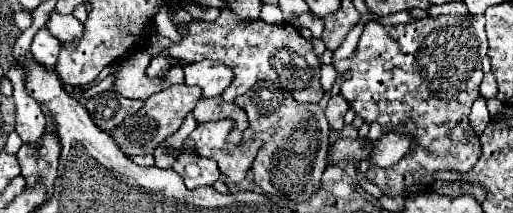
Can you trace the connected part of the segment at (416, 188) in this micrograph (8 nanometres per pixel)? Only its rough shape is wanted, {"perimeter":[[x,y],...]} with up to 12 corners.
{"perimeter":[[485,16],[367,24],[333,62],[365,124],[415,138],[385,196],[469,172]]}

